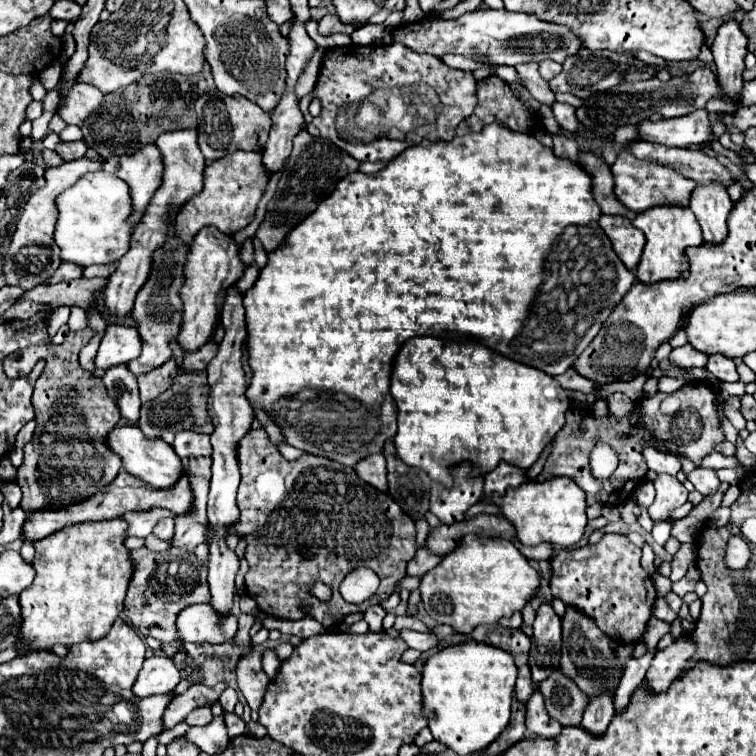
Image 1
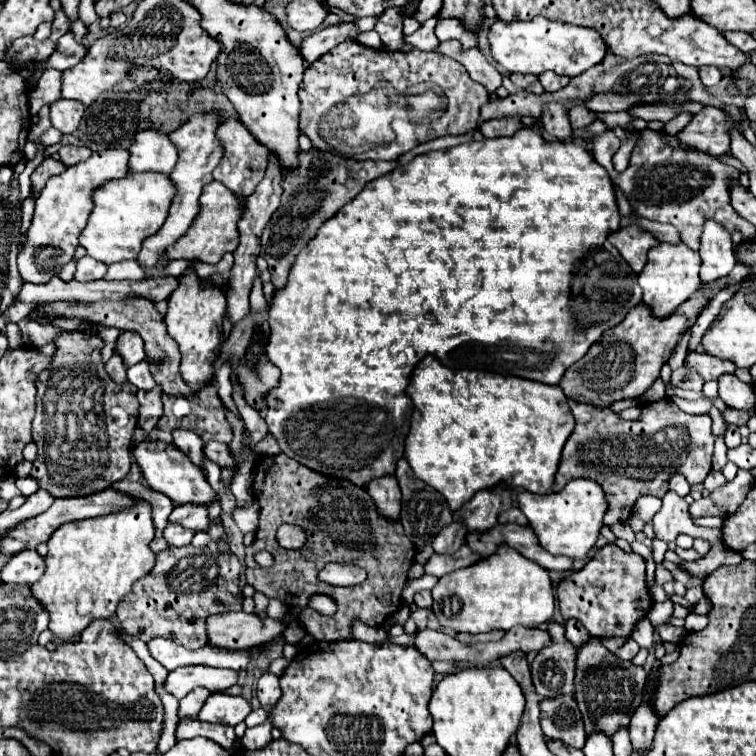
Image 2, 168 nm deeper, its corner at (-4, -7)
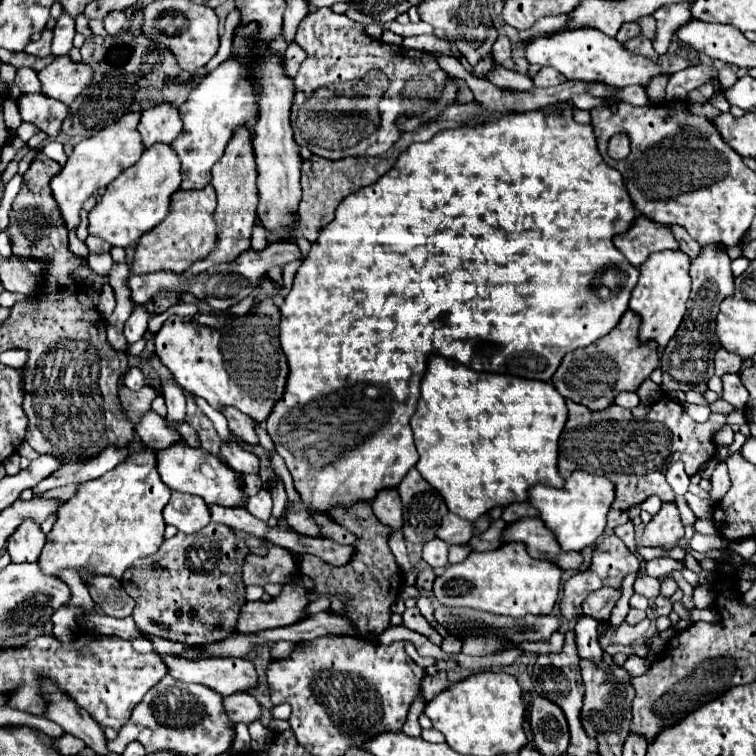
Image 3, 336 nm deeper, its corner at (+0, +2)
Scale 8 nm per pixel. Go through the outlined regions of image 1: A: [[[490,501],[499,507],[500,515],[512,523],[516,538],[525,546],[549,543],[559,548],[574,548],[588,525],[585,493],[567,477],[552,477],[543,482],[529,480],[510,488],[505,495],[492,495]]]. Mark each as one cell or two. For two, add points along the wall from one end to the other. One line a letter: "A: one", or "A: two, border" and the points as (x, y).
A: one

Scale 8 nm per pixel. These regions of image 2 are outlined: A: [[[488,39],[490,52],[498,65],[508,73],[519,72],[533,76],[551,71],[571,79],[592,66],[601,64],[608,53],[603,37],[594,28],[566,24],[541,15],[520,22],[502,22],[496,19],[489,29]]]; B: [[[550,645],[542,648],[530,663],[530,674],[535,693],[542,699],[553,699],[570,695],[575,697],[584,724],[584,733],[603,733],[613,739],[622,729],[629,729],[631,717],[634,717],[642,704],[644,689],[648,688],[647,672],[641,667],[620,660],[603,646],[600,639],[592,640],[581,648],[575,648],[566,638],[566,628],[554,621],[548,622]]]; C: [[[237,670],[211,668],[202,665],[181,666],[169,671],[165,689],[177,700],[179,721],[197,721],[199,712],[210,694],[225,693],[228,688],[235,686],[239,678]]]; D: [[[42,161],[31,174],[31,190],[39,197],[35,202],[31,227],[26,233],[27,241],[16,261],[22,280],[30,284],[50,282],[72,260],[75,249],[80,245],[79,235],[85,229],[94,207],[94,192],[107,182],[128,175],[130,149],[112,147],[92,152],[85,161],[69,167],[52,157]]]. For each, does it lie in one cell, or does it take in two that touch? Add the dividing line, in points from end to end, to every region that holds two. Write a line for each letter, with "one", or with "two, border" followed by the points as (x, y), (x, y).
A: one
B: two, border (577, 648), (573, 679), (574, 696)
C: two, border (211, 692), (201, 686), (195, 687), (179, 699)
D: two, border (67, 169), (52, 176), (38, 194)

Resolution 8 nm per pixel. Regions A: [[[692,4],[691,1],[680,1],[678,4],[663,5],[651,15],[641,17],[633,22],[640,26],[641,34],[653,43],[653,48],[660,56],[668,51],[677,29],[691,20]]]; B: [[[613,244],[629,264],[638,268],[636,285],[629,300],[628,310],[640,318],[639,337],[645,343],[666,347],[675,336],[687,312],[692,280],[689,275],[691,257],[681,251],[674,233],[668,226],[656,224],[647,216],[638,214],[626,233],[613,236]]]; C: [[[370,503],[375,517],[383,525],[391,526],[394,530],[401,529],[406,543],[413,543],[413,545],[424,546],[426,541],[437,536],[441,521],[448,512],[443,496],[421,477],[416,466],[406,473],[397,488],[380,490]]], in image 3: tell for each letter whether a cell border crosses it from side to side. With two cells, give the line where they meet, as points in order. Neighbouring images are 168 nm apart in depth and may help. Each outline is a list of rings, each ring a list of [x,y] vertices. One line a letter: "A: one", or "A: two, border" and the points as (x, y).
A: two, border (652, 14), (656, 23), (653, 41)
B: two, border (677, 249), (654, 251), (638, 268)
C: two, border (396, 488), (402, 510), (403, 521), (401, 529)

